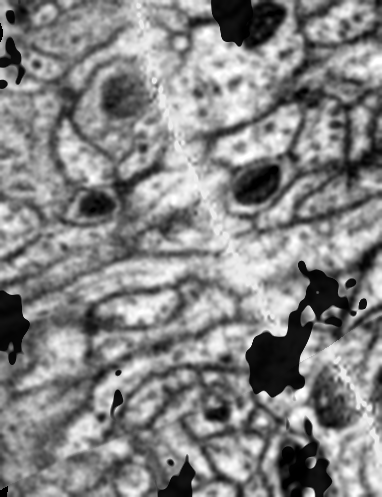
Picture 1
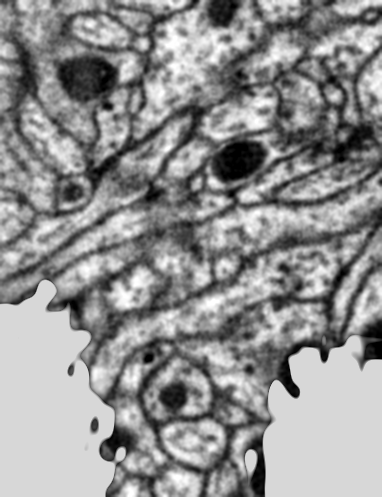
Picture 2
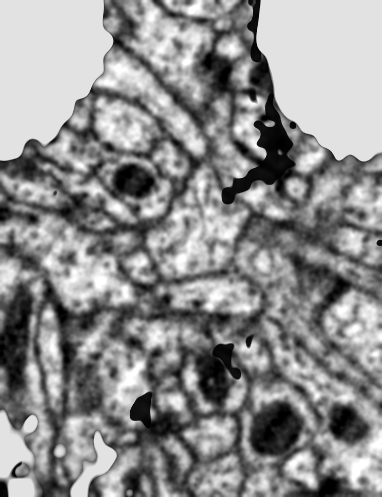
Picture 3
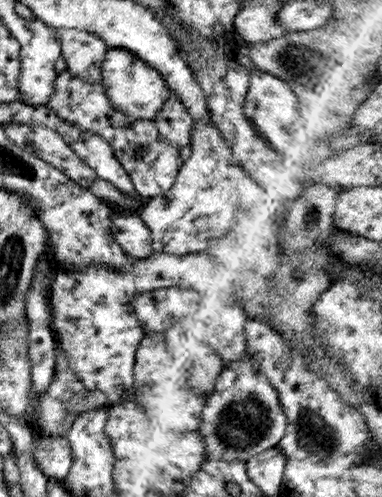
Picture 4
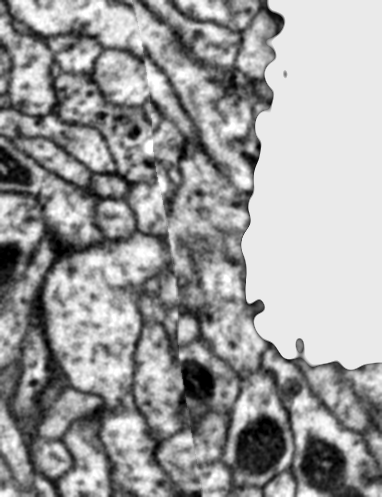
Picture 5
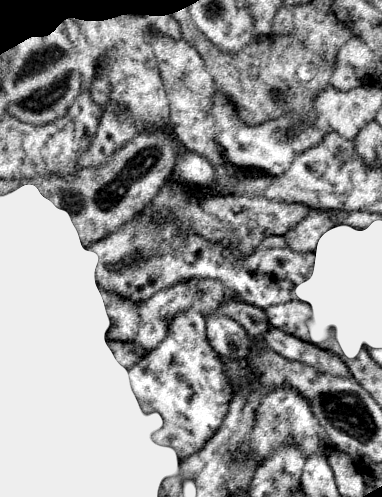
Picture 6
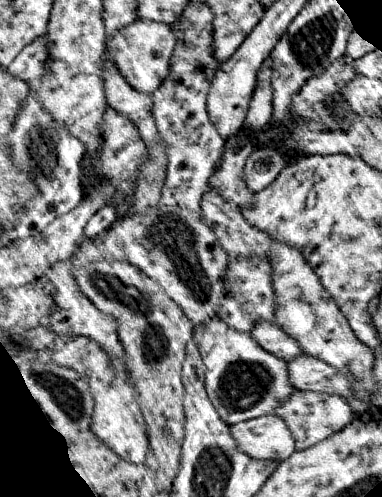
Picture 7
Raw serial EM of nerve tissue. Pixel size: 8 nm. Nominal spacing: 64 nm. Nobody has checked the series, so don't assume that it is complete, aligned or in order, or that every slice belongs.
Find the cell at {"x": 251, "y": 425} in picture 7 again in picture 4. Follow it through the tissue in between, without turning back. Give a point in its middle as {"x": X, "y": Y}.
{"x": 264, "y": 473}

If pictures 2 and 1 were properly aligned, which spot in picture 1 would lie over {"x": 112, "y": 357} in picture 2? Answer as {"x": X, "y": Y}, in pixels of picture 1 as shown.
{"x": 127, "y": 371}

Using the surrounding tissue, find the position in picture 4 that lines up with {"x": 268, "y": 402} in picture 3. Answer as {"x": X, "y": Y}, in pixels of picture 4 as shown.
{"x": 239, "y": 401}

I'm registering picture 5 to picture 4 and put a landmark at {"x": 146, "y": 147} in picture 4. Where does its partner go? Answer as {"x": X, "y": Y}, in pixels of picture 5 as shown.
{"x": 134, "y": 134}

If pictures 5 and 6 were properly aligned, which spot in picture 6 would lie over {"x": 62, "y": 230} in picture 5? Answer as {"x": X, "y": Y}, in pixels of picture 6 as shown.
{"x": 245, "y": 385}

